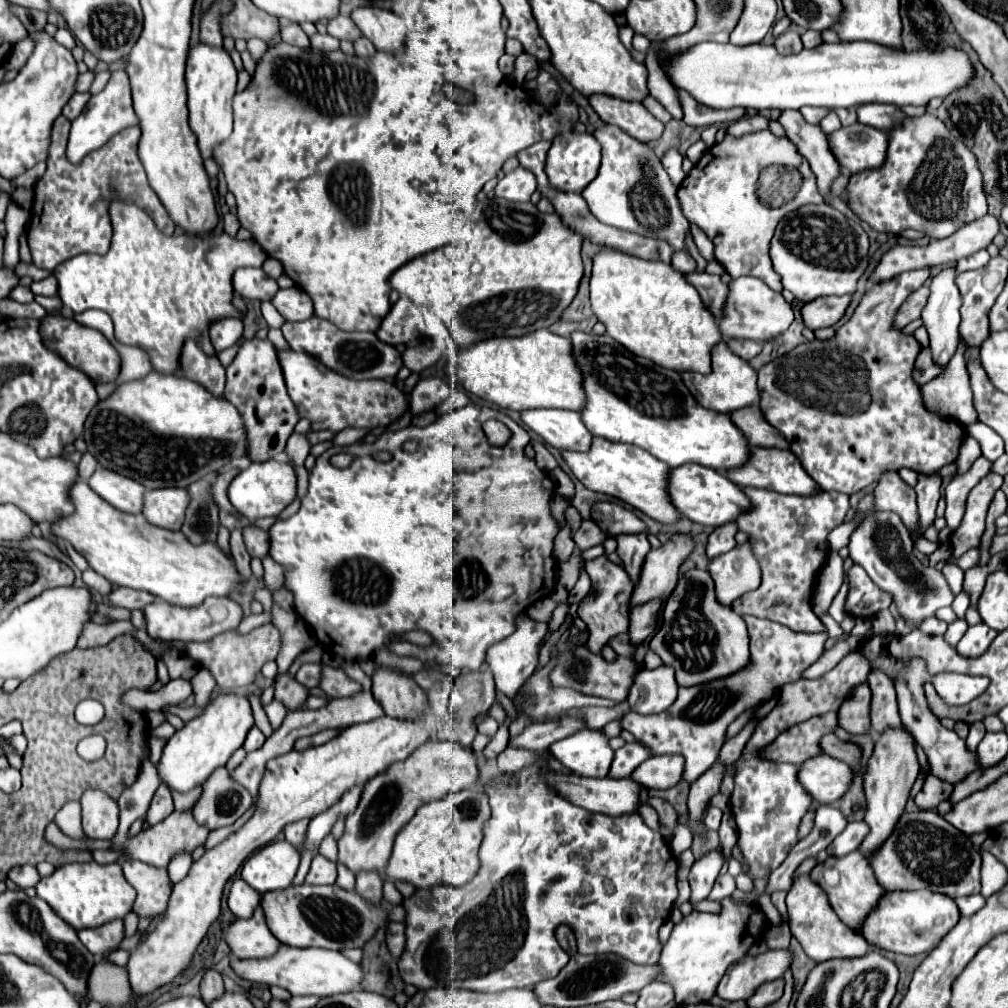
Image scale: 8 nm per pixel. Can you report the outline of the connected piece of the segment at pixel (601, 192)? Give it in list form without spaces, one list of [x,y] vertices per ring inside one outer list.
[[[616,126],[598,128],[594,136],[602,146],[602,164],[598,176],[582,190],[590,212],[608,226],[646,238],[664,238],[674,250],[684,250],[684,236],[690,222],[684,218],[676,198],[676,186],[670,182],[670,176],[652,146],[628,136]]]

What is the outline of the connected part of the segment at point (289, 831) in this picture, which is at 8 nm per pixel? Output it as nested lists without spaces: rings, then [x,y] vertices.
[[[308,818],[300,820],[300,822],[294,822],[294,824],[288,824],[284,828],[284,836],[286,836],[286,842],[290,842],[292,846],[300,846],[304,842],[304,834],[306,834],[306,826],[308,826]]]

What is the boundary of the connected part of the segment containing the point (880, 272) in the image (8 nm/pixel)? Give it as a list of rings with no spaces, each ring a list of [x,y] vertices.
[[[986,214],[984,218],[970,222],[966,226],[962,226],[960,230],[956,230],[952,236],[944,238],[944,240],[930,240],[928,246],[894,246],[890,248],[882,260],[878,262],[878,266],[874,268],[874,272],[870,274],[870,282],[886,282],[888,278],[892,278],[894,274],[902,274],[908,270],[920,270],[920,268],[934,268],[934,266],[944,266],[950,262],[958,262],[964,256],[970,256],[982,248],[986,248],[992,238],[998,234],[998,218]]]

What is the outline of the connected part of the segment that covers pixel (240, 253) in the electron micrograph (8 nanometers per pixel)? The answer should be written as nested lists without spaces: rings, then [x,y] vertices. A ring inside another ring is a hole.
[[[120,198],[110,202],[112,218],[112,244],[108,254],[78,254],[72,260],[66,260],[54,270],[58,280],[58,296],[66,308],[74,314],[80,314],[90,308],[104,310],[114,320],[116,340],[128,346],[138,346],[148,352],[152,366],[158,372],[178,370],[178,354],[186,336],[196,338],[200,348],[206,354],[214,354],[214,348],[208,338],[208,324],[226,316],[238,316],[236,308],[230,304],[232,292],[232,274],[240,266],[262,266],[268,258],[262,246],[254,240],[238,240],[226,232],[222,234],[162,234],[152,218],[136,204],[126,204]]]

